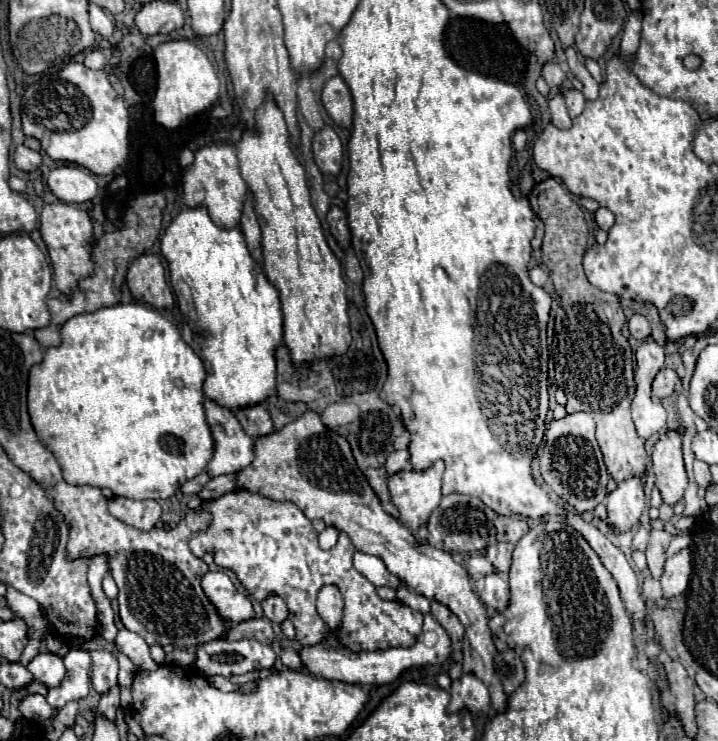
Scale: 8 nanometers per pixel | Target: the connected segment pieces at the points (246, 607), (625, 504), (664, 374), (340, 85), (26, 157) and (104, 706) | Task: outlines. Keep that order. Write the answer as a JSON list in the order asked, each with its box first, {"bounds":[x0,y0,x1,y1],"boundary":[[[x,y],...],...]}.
[{"bounds":[202,572,254,624],"boundary":[[[208,572],[202,578],[202,588],[224,620],[238,624],[246,622],[248,618],[254,618],[250,598],[236,590],[236,584],[226,572]]]},{"bounds":[604,476,646,530],"boundary":[[[632,476],[620,482],[616,490],[606,496],[604,504],[608,508],[608,524],[612,528],[628,530],[638,522],[642,510],[646,508],[644,486],[644,478]]]},{"bounds":[652,368,678,398],"boundary":[[[662,368],[652,382],[652,394],[656,398],[666,398],[676,390],[676,386],[678,386],[678,374],[672,368]]]},{"bounds":[322,76,352,128],"boundary":[[[334,76],[326,82],[322,90],[322,104],[334,124],[342,128],[352,128],[352,96],[340,76]]]},{"bounds":[14,146,42,172],"boundary":[[[16,146],[16,152],[14,152],[14,164],[18,170],[24,170],[24,172],[32,172],[32,170],[38,170],[40,164],[42,164],[42,156],[40,152],[34,152],[26,146]]]},{"bounds":[98,688,120,722],"boundary":[[[112,688],[110,692],[106,692],[102,698],[100,698],[100,704],[98,704],[98,714],[106,716],[110,722],[116,720],[116,710],[118,710],[118,702],[120,702],[120,688]]]}]

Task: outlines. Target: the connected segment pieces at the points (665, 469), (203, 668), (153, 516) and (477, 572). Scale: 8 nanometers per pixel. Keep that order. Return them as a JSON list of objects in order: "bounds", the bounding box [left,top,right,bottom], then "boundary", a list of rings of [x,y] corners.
[{"bounds":[652,430,688,506],"boundary":[[[668,430],[654,444],[652,452],[656,486],[662,494],[664,504],[674,506],[682,500],[684,490],[688,488],[688,478],[682,462],[682,440],[676,430]]]},{"bounds":[192,638,276,678],"boundary":[[[224,638],[200,644],[196,648],[196,662],[192,666],[198,674],[210,678],[220,674],[230,678],[230,674],[246,674],[250,670],[272,668],[276,660],[274,650],[268,644],[256,640],[228,642]]]},{"bounds":[108,496,160,530],"boundary":[[[114,496],[108,500],[108,512],[118,520],[136,526],[140,530],[152,530],[160,520],[160,504],[156,500],[128,500]]]},{"bounds":[464,554,494,580],"boundary":[[[474,554],[474,556],[466,558],[464,566],[466,566],[466,570],[468,570],[470,580],[472,580],[472,578],[474,578],[474,580],[480,580],[482,576],[494,572],[494,566],[492,566],[492,564],[482,556],[482,554]]]}]

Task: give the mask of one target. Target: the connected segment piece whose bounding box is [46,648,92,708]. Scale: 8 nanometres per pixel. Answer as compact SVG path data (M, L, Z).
M72 648L64 656L64 666L66 666L66 678L60 682L60 686L50 688L46 700L52 708L62 708L70 700L80 700L88 696L90 688L90 666L92 658L86 650Z

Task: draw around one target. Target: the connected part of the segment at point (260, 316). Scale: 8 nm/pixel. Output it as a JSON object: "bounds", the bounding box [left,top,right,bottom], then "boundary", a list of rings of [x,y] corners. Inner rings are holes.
{"bounds":[160,206,282,412],"boundary":[[[204,206],[200,208],[194,208],[194,210],[182,210],[174,220],[172,224],[166,228],[164,236],[162,236],[162,242],[160,242],[160,248],[162,248],[162,256],[166,258],[168,262],[168,270],[170,270],[170,284],[172,286],[180,286],[180,282],[188,284],[190,290],[192,290],[192,298],[194,298],[194,316],[188,318],[186,326],[182,326],[182,338],[184,342],[188,342],[188,346],[194,350],[194,354],[202,360],[204,368],[206,368],[206,382],[204,382],[204,396],[206,398],[212,398],[212,402],[220,402],[220,406],[228,406],[228,410],[236,412],[240,410],[240,406],[256,406],[256,402],[264,402],[268,396],[272,396],[276,392],[276,350],[282,342],[282,310],[280,310],[280,296],[278,296],[278,290],[268,282],[268,278],[264,276],[262,268],[252,260],[248,248],[246,248],[246,242],[244,242],[244,236],[240,232],[240,228],[232,228],[232,230],[224,230],[224,228],[218,228]]]}

